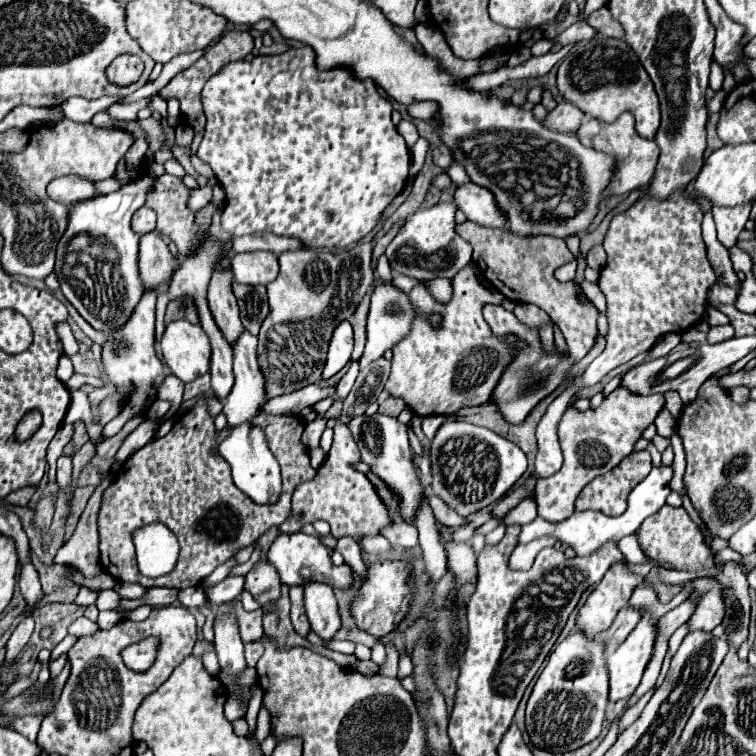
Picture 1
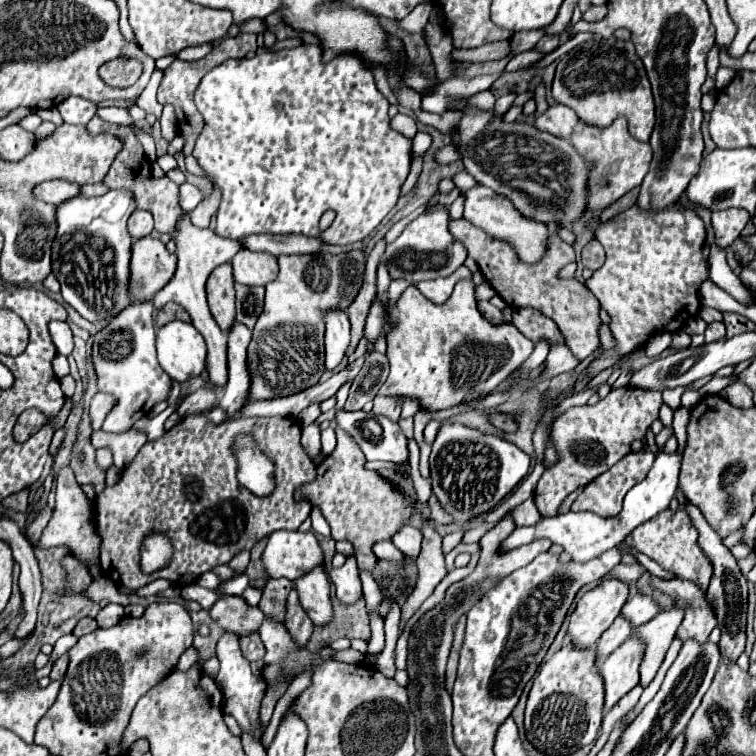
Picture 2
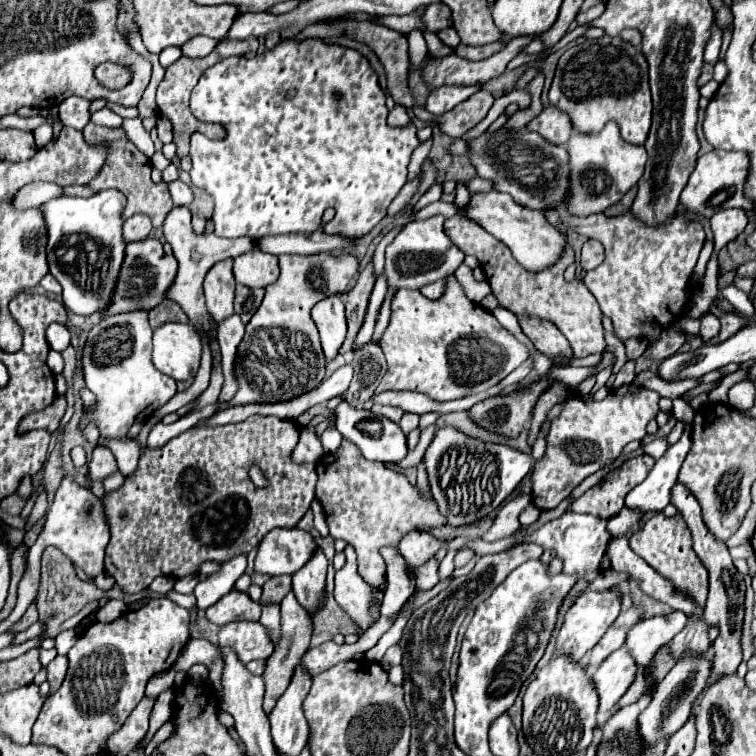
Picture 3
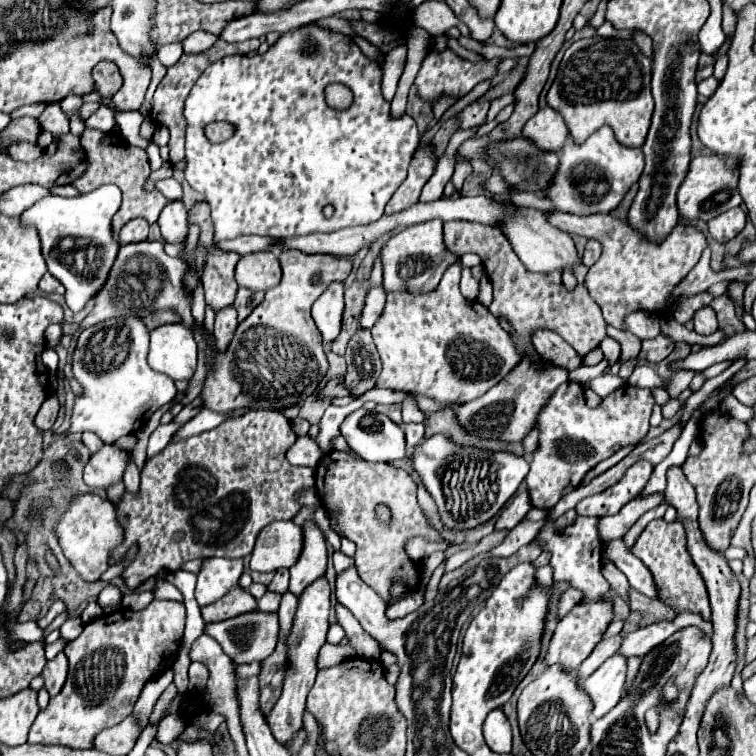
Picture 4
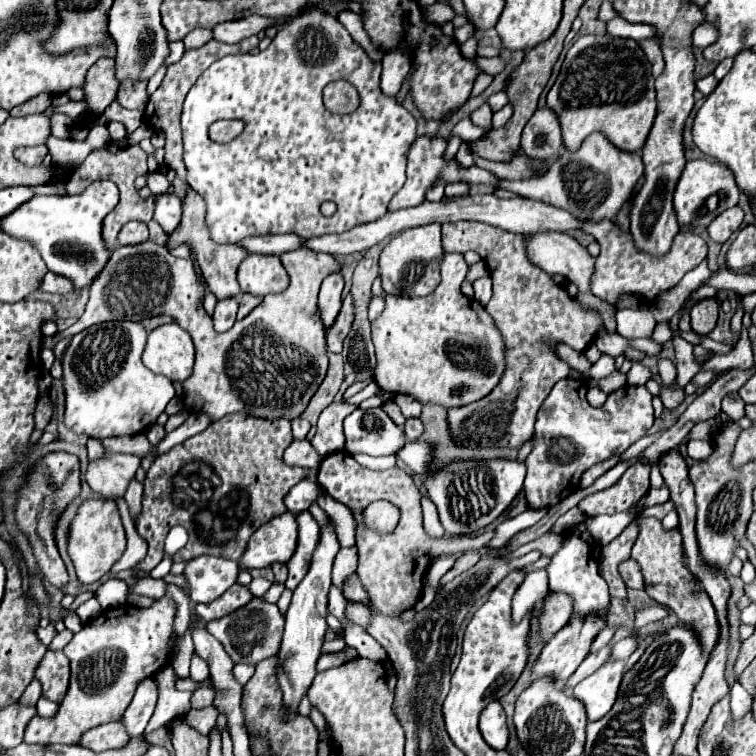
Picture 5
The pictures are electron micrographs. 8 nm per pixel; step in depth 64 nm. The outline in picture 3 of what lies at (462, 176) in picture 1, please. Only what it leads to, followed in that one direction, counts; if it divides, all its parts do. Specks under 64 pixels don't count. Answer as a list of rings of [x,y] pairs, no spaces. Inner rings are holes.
[[[476,176],[476,178],[470,180],[468,190],[470,190],[470,192],[490,192],[490,190],[494,190],[494,184],[492,184],[492,180],[478,178],[478,176]]]

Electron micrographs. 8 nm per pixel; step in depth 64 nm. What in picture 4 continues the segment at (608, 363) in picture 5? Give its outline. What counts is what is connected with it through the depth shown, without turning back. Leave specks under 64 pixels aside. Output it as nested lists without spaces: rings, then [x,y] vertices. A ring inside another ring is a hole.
[[[602,360],[602,362],[596,364],[596,366],[582,366],[582,368],[576,368],[576,370],[569,371],[569,381],[584,384],[584,382],[596,378],[596,376],[602,376],[602,374],[606,372],[606,368],[608,368],[608,360]]]

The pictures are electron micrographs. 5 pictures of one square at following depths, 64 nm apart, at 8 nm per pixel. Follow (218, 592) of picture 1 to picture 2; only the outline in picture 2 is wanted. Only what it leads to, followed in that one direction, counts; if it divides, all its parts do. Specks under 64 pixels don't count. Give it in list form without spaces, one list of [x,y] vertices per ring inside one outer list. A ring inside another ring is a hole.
[[[240,574],[228,582],[222,582],[220,588],[222,588],[222,594],[230,594],[230,596],[240,596],[246,588],[248,588],[248,576],[246,574]]]

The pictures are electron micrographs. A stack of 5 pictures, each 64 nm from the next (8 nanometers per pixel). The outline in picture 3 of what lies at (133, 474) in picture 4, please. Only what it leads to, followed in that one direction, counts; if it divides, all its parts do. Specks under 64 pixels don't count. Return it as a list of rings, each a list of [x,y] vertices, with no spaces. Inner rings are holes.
[[[102,436],[98,439],[99,446],[110,446],[112,452],[116,454],[116,461],[119,471],[123,476],[130,476],[136,472],[136,466],[138,466],[138,460],[140,458],[140,450],[138,450],[138,444],[130,438],[121,439],[107,439]]]

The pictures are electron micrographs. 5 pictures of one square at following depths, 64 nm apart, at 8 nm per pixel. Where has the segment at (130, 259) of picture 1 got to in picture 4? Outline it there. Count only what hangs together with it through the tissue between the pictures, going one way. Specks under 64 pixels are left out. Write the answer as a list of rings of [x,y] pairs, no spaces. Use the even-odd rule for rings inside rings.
[[[102,184],[96,190],[74,198],[44,196],[20,214],[20,226],[36,228],[48,272],[66,286],[66,304],[72,312],[80,312],[94,292],[98,292],[114,262],[120,244],[110,236],[110,220],[120,206],[120,200],[118,186]]]

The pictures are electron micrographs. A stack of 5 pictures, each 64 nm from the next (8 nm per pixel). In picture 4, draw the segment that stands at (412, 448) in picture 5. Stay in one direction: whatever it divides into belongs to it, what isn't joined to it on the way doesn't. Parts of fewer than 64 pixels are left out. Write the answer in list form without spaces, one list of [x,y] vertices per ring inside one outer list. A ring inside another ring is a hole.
[[[436,434],[418,444],[410,454],[414,470],[428,494],[436,500],[440,518],[448,530],[472,530],[494,518],[502,506],[516,494],[528,474],[528,462],[508,452],[486,452],[476,448],[460,448],[446,436]]]

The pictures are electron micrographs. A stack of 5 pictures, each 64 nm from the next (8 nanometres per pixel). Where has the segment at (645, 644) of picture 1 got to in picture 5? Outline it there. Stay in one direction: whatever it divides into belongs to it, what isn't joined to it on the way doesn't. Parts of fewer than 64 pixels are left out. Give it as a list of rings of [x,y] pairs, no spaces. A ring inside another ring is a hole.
[[[622,660],[606,662],[592,676],[584,678],[580,684],[574,686],[572,696],[584,704],[588,722],[602,718],[612,708],[612,704],[618,696],[618,684],[622,680],[624,664],[626,662],[622,662]]]

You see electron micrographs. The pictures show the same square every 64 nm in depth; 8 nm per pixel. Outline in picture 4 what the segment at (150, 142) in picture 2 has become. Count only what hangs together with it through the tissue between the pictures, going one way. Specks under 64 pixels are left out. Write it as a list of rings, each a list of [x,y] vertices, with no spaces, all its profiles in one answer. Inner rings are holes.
[[[114,110],[114,118],[116,118],[116,124],[120,126],[120,136],[126,144],[146,148],[148,140],[142,140],[138,134],[140,124],[144,120],[140,112],[118,112],[118,110]]]

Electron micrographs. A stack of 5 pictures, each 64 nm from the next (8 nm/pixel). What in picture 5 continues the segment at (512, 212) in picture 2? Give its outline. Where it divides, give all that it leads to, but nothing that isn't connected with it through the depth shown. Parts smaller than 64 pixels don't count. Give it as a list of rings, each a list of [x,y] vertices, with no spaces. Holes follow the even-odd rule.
[[[546,232],[546,234],[528,236],[528,256],[530,256],[530,262],[534,262],[536,266],[542,266],[548,274],[558,272],[568,282],[576,284],[580,292],[590,292],[596,258],[576,238],[562,232]]]

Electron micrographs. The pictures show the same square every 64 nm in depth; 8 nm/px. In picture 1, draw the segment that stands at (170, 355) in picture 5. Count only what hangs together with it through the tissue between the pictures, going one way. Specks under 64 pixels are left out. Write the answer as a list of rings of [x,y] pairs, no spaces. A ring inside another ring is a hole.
[[[186,320],[170,322],[162,334],[160,348],[164,366],[182,382],[192,382],[208,372],[210,342],[198,324]]]

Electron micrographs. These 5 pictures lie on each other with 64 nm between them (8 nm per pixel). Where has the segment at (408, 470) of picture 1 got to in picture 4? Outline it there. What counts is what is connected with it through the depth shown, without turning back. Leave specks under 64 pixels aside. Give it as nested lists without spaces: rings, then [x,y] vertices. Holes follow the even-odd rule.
[[[356,410],[340,426],[348,446],[370,462],[392,462],[404,458],[404,432],[388,416],[374,410]]]

